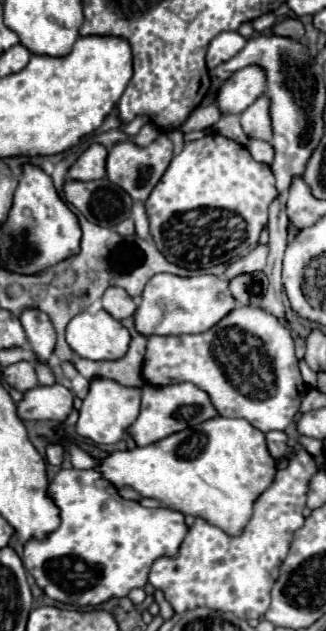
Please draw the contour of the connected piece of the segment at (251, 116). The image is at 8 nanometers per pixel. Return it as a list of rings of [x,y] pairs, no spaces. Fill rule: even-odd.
[[[260,96],[252,106],[248,106],[240,114],[240,124],[242,124],[242,130],[248,134],[248,138],[258,138],[258,140],[266,140],[266,142],[272,138],[268,106],[270,106],[268,98]]]

